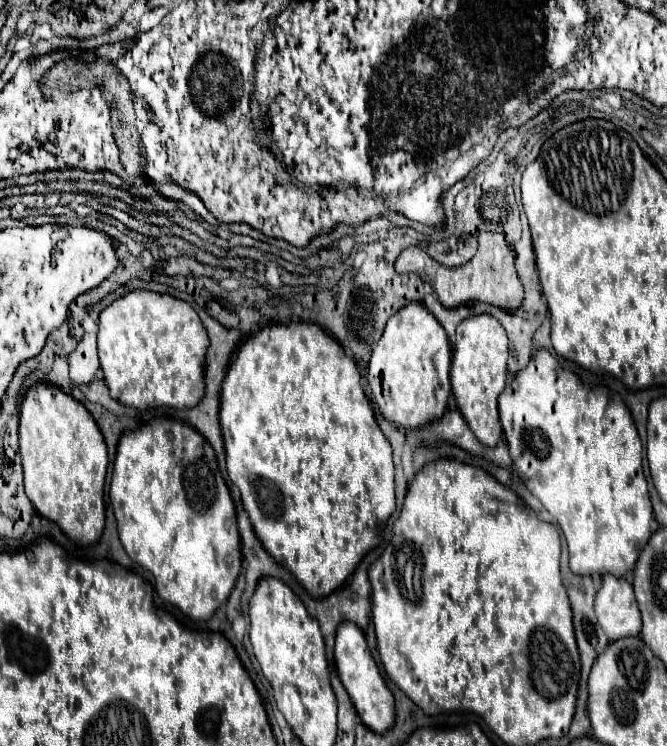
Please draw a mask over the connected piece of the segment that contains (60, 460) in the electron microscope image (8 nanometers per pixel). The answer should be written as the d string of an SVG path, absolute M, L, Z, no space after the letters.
M47 381L27 389L21 403L19 449L25 471L25 493L35 511L55 521L73 541L97 543L105 525L103 487L107 475L107 449L91 413Z

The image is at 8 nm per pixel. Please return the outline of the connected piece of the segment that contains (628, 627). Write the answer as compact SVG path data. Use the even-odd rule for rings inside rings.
M603 575L603 585L595 595L595 613L611 641L617 637L633 637L641 631L641 613L633 585L623 577Z

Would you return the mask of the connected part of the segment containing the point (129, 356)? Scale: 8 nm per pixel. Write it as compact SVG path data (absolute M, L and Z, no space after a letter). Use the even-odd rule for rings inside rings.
M131 291L111 305L107 305L99 313L99 333L97 333L97 347L99 347L99 361L101 371L105 375L105 383L111 391L111 397L123 405L135 409L149 409L149 407L193 407L201 401L201 373L205 361L205 349L209 345L209 337L205 327L201 325L199 315L195 309L171 295L161 295L153 291Z

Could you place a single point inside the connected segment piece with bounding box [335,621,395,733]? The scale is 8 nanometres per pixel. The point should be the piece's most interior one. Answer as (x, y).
(374, 703)

